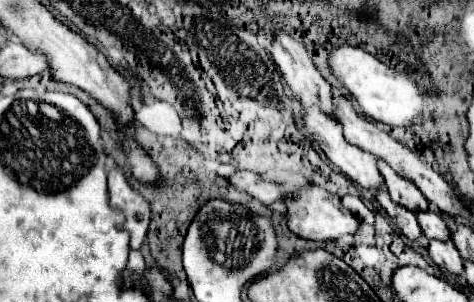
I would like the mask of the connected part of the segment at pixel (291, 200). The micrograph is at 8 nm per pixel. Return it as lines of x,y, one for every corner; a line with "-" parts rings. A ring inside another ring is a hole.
307,183
295,193
285,195
283,201
287,205
287,215
285,215
287,227
297,237
313,239
313,241
333,241
343,235
355,235
359,229
359,221
355,219
355,215
349,209
345,209
337,197
329,197
327,191
315,183

